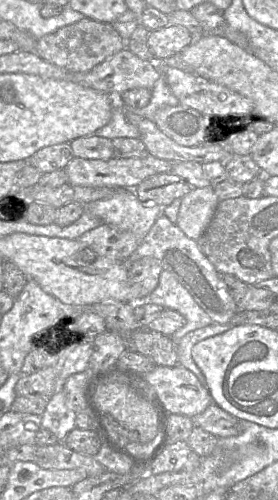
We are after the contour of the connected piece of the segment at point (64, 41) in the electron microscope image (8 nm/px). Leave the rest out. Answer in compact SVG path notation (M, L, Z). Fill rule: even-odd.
M84 18L36 40L35 53L56 66L73 72L88 72L107 58L126 48L112 24Z

